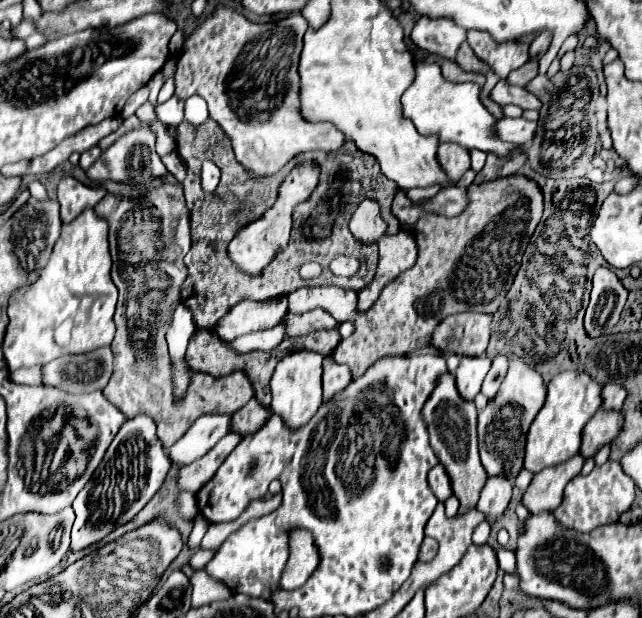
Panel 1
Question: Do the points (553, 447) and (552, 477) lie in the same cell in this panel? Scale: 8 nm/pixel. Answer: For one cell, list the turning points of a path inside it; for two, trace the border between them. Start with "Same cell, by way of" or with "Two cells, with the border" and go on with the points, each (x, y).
Two cells, with the border (535, 474), (543, 471), (545, 468), (560, 465), (560, 463), (564, 463), (564, 461), (568, 461), (574, 455), (579, 454)

